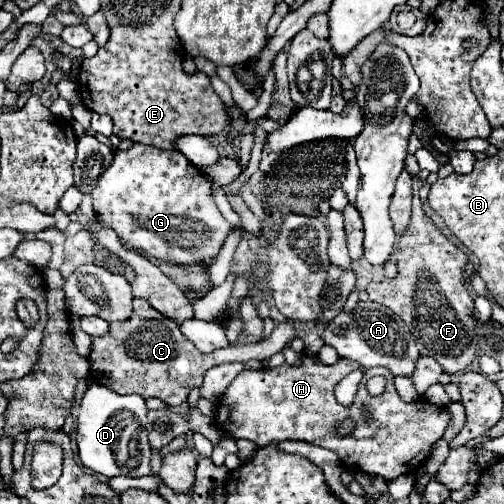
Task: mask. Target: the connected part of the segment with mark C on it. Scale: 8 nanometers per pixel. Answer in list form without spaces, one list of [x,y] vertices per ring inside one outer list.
[[[114,322],[110,332],[102,338],[92,338],[90,370],[92,380],[118,392],[118,394],[140,394],[142,398],[154,396],[168,406],[184,404],[190,390],[202,384],[202,376],[208,368],[224,362],[248,362],[266,360],[276,352],[282,352],[284,344],[294,338],[294,328],[290,322],[282,322],[274,328],[272,336],[244,346],[228,346],[218,352],[202,354],[182,332],[170,322]]]

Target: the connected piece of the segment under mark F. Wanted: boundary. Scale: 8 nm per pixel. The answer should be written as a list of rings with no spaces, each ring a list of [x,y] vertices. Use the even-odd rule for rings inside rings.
[[[412,180],[412,190],[414,190],[414,204],[412,204],[412,220],[406,228],[406,232],[398,238],[396,242],[396,250],[394,250],[394,258],[398,264],[398,276],[394,280],[382,280],[382,282],[372,282],[368,284],[368,296],[372,302],[382,304],[386,308],[390,308],[394,314],[398,314],[410,328],[418,352],[420,356],[428,356],[434,358],[442,370],[446,374],[456,374],[462,372],[476,356],[476,340],[474,340],[474,328],[476,328],[476,320],[472,316],[474,312],[474,300],[470,298],[466,286],[464,286],[464,272],[466,272],[466,264],[468,264],[468,256],[456,246],[452,244],[436,226],[434,222],[426,216],[426,212],[422,210],[422,202],[418,198],[418,190],[420,190],[422,182],[420,180]]]

